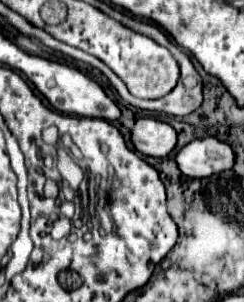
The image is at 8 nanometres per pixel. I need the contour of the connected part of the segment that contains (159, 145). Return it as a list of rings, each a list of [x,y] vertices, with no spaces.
[[[142,117],[136,119],[132,129],[132,143],[138,153],[150,157],[168,157],[176,147],[176,131],[172,125]]]

